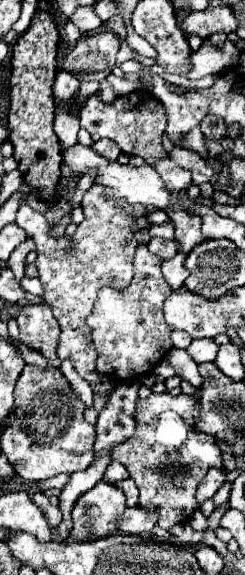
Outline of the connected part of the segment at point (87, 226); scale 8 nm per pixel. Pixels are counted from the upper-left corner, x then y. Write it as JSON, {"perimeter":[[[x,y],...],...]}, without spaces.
{"perimeter":[[[95,182],[83,196],[81,202],[85,220],[77,226],[77,232],[71,236],[49,236],[51,226],[47,224],[45,216],[33,212],[25,202],[21,202],[17,212],[17,226],[21,226],[29,238],[37,244],[37,268],[39,280],[43,284],[43,300],[53,306],[53,314],[61,326],[61,338],[57,356],[61,360],[71,358],[75,362],[75,370],[83,376],[91,386],[93,392],[107,392],[111,386],[111,378],[103,378],[95,372],[93,364],[93,340],[91,330],[87,326],[87,316],[91,314],[93,300],[97,292],[105,286],[113,290],[127,290],[133,280],[133,254],[137,246],[149,244],[149,228],[151,222],[147,218],[145,206],[133,206],[123,198],[107,198],[105,186]]]}

